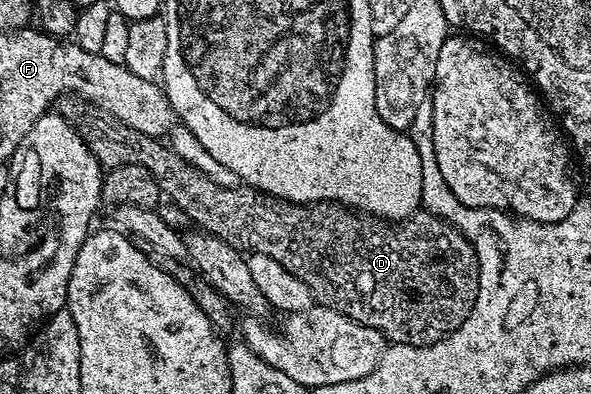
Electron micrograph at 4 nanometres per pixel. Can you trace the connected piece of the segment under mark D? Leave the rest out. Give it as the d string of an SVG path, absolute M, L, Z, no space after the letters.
M77 94L62 95L56 103L56 113L82 137L99 166L111 170L120 164L140 163L152 172L159 191L165 197L167 194L170 197L167 199L189 221L191 218L199 231L216 236L237 250L272 256L272 260L284 264L292 276L300 276L300 280L308 284L311 299L317 305L376 328L391 343L431 346L456 332L476 304L479 262L474 245L451 222L430 214L424 208L391 224L369 213L351 210L340 202L303 204L277 198L245 184L221 186L203 170L188 164L165 141L144 136L136 132L136 128L128 128L121 120L105 114L98 106L84 101Z

